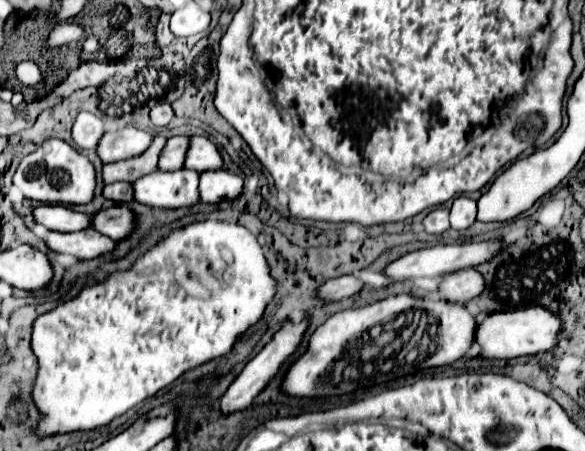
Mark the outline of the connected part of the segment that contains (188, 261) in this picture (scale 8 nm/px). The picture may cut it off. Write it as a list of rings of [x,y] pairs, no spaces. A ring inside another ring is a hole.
[[[208,219],[170,233],[130,271],[112,275],[96,287],[86,287],[74,301],[64,303],[36,319],[32,349],[38,357],[40,369],[32,389],[32,399],[44,413],[38,431],[56,435],[102,427],[140,401],[156,395],[156,391],[176,381],[188,369],[230,353],[244,331],[258,323],[264,307],[272,301],[274,291],[276,285],[268,263],[264,261],[262,247],[248,229]],[[70,349],[82,351],[78,351],[80,355],[72,355]],[[46,361],[48,365],[54,363],[56,369],[46,369]]]

